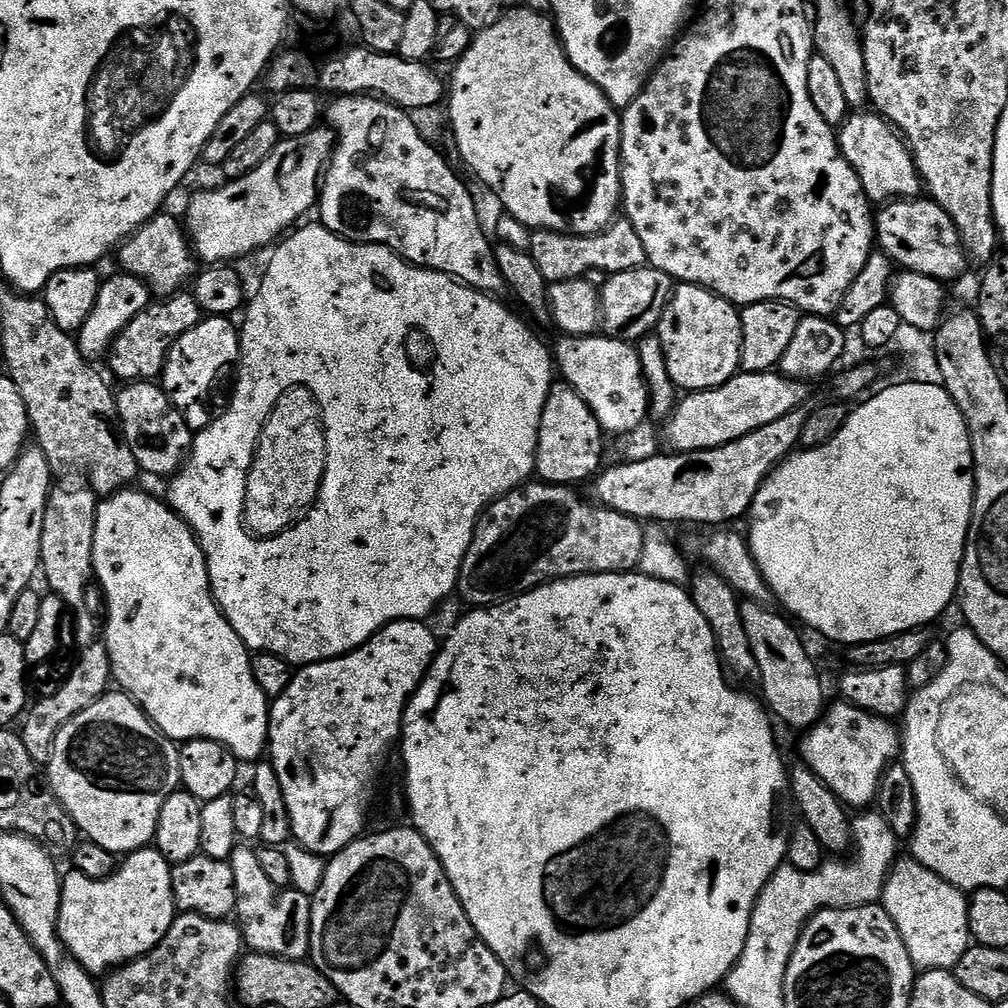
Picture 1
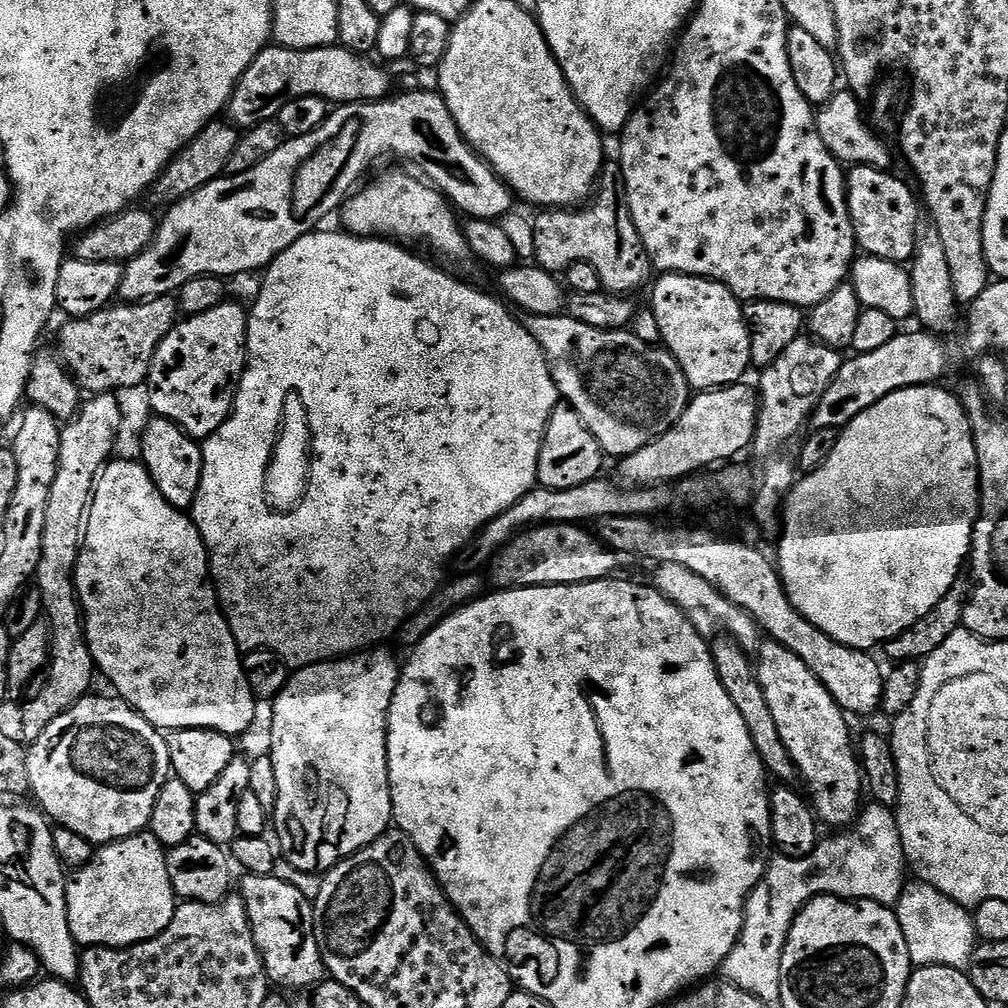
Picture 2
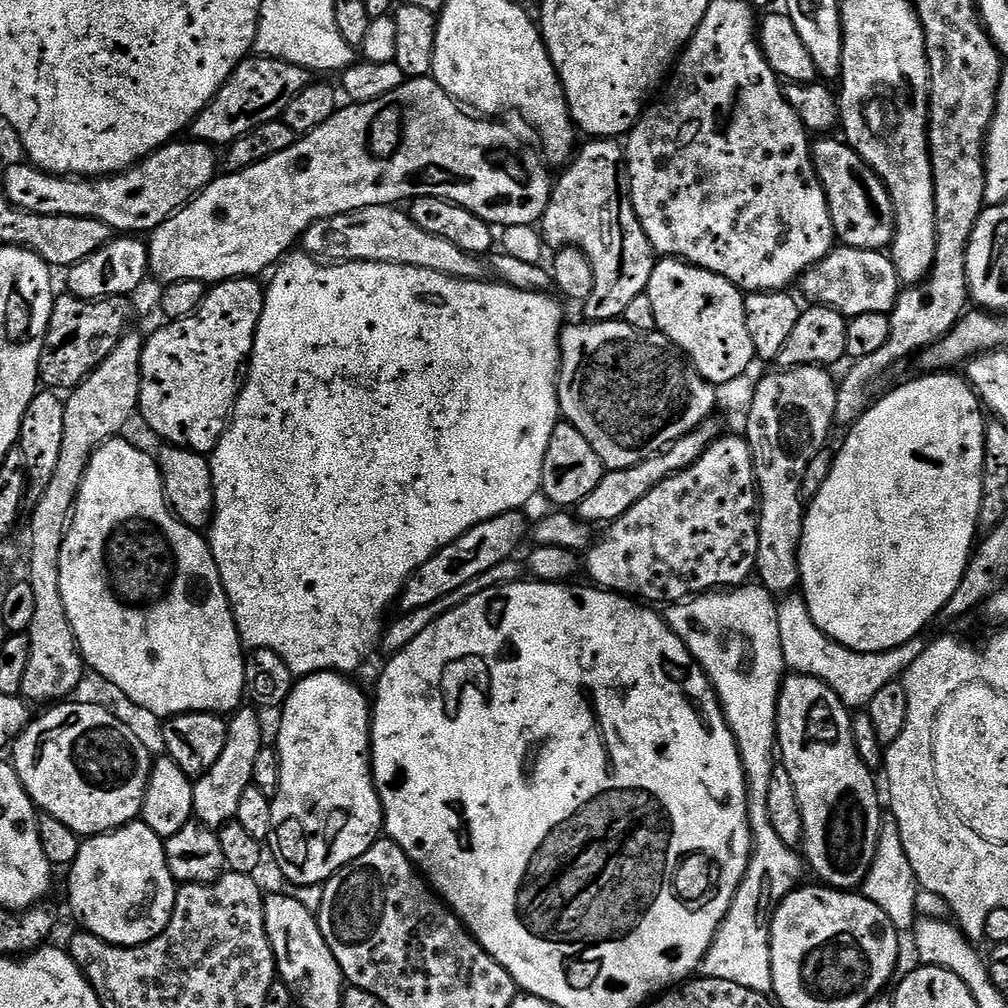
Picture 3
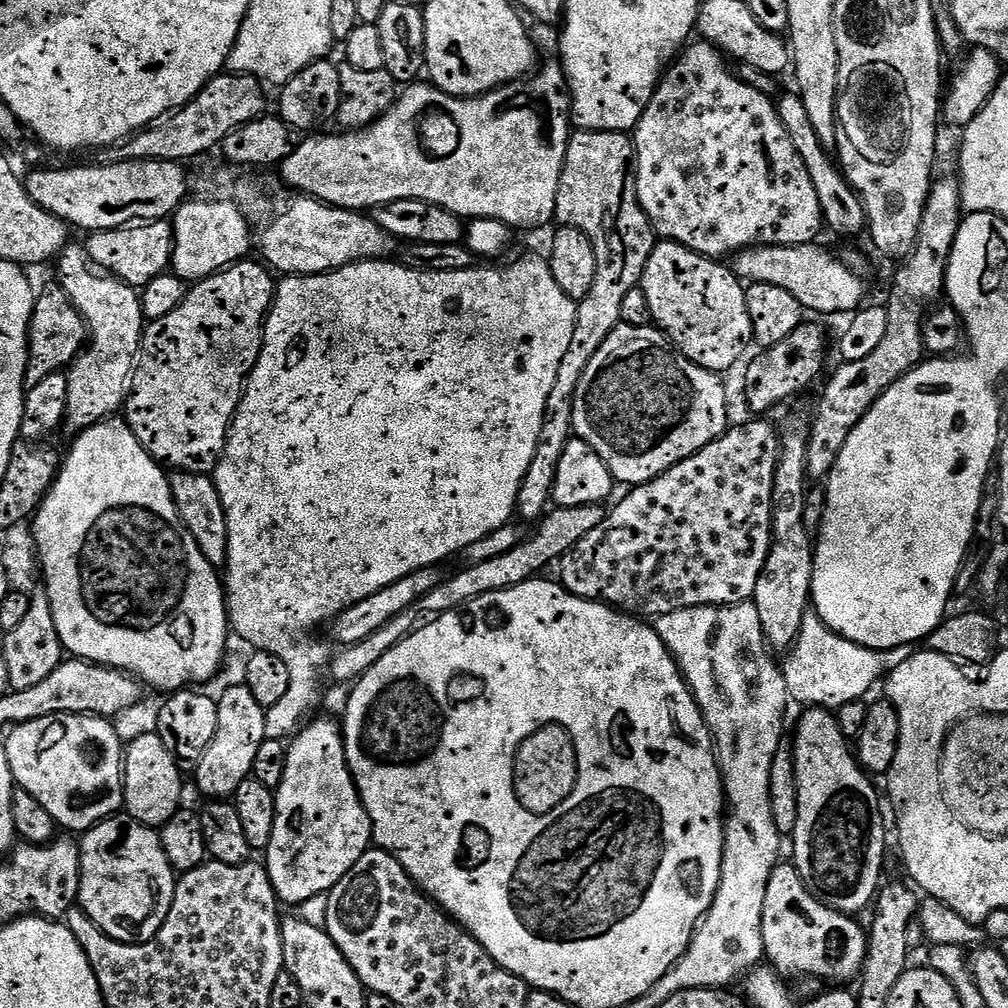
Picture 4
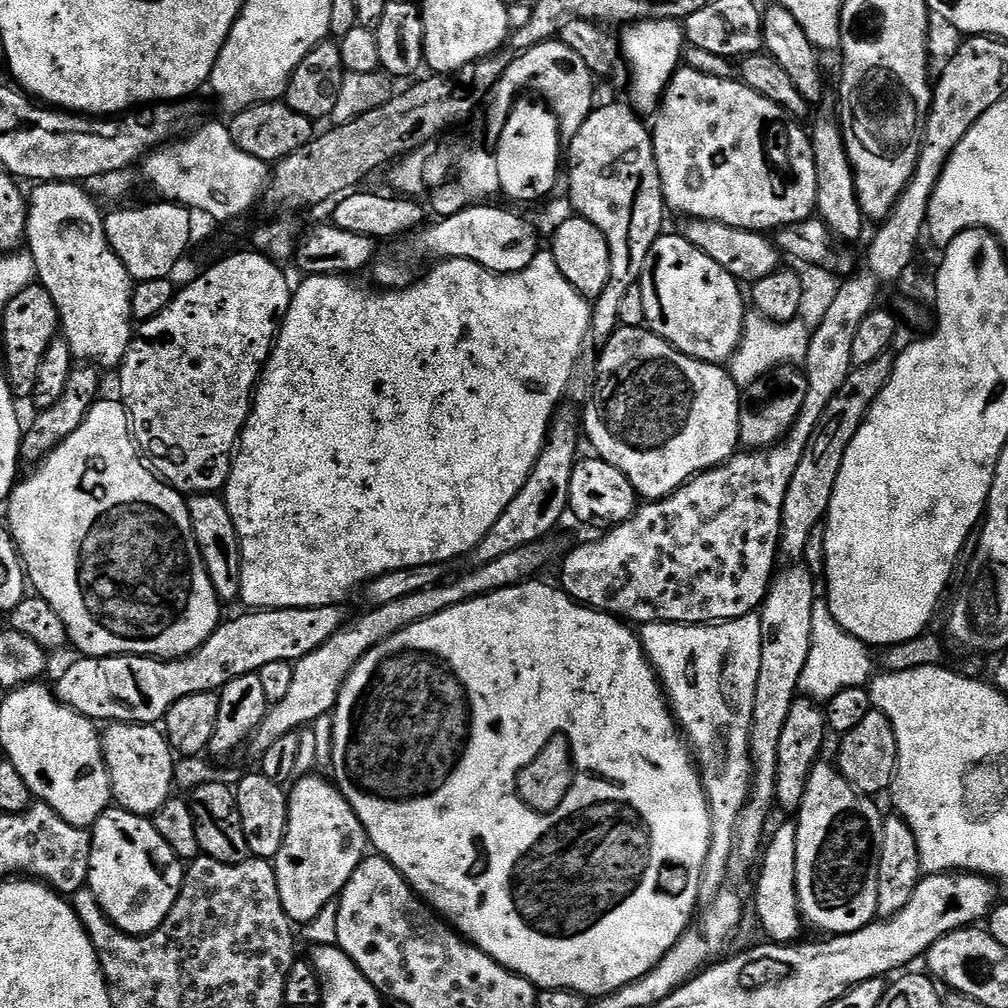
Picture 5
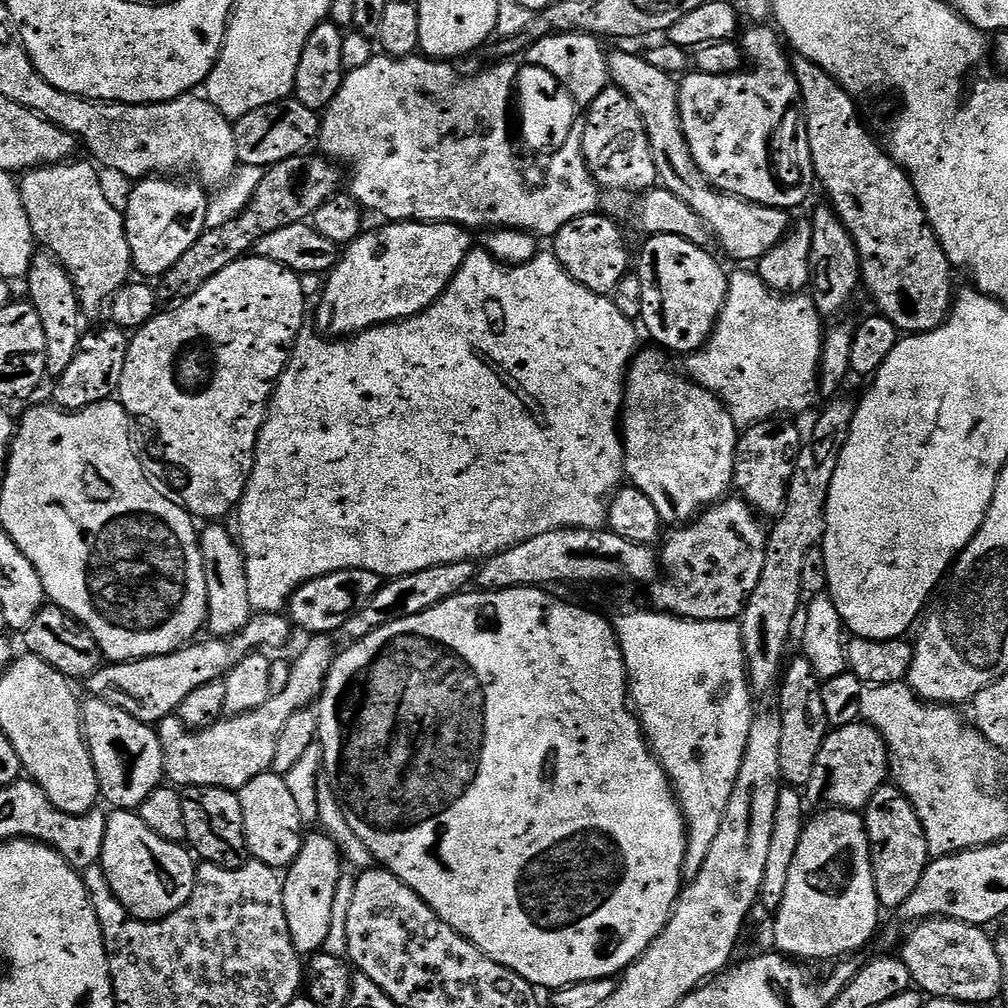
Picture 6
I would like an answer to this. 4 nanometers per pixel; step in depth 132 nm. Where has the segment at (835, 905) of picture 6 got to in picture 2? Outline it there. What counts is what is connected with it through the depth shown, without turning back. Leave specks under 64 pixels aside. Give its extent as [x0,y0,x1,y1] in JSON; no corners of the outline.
[754,638,862,826]

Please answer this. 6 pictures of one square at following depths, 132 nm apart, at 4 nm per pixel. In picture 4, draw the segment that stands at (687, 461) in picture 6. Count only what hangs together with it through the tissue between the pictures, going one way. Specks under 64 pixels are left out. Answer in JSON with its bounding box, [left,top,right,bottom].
[574,324,730,486]

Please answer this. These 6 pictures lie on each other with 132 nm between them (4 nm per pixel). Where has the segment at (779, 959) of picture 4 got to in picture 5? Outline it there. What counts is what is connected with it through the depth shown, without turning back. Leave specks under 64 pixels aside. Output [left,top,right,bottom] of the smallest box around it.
[756,823,802,945]

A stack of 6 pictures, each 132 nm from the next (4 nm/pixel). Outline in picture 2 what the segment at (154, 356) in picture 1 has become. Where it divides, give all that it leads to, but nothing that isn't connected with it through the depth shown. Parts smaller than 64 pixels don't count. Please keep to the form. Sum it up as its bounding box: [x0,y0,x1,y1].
[58,295,181,394]

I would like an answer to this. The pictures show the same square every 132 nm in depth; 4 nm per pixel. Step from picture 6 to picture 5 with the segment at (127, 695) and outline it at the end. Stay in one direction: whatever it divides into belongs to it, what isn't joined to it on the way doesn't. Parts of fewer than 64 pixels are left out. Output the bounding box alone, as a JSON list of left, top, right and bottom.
[54,604,346,725]

